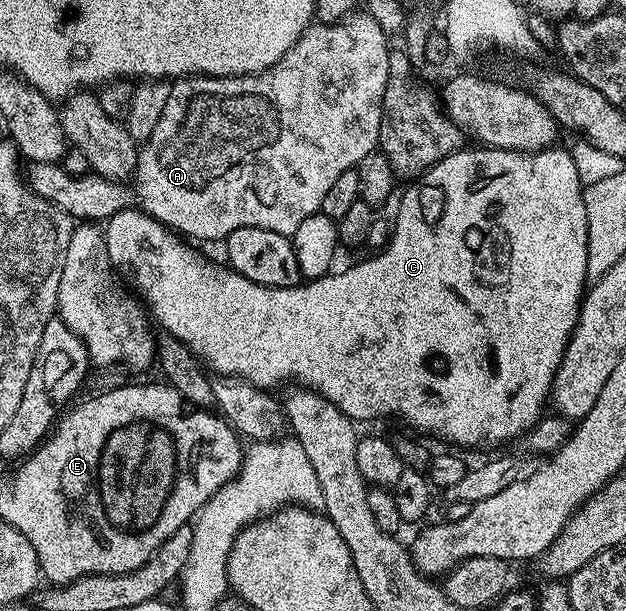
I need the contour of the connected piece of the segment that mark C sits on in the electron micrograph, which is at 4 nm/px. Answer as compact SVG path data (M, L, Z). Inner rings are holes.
M551 146L539 152L513 152L503 148L470 147L474 148L463 147L436 162L407 187L411 188L406 193L401 193L399 213L392 223L390 241L386 247L377 254L370 254L374 256L367 260L352 265L347 272L335 271L309 282L299 282L295 288L269 288L244 278L229 266L221 263L209 264L200 253L189 248L191 245L179 233L134 206L123 206L105 221L104 235L110 265L139 297L146 296L149 315L156 324L158 319L157 327L184 342L184 346L211 373L218 376L237 376L239 380L247 380L253 388L263 390L275 390L281 384L295 380L295 385L309 388L311 392L319 392L355 422L374 420L377 416L394 416L399 412L412 427L419 428L422 432L431 432L432 435L447 440L450 443L447 445L457 446L459 449L490 448L493 444L506 444L514 439L517 441L543 418L542 407L545 404L547 407L551 399L554 375L564 358L566 344L578 321L578 309L584 295L588 270L588 218L585 217L582 197L584 185L577 174L576 162L566 148ZM433 356L442 359L442 372L430 368L430 359Z

